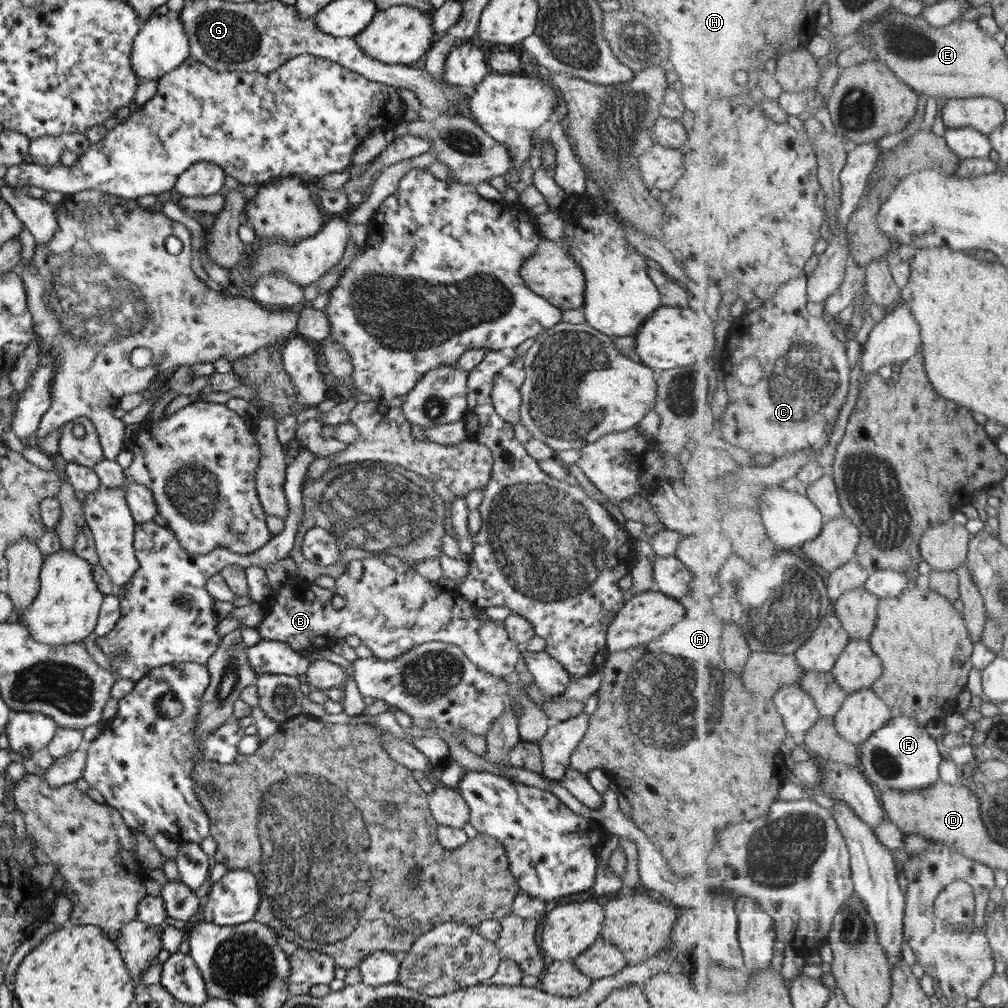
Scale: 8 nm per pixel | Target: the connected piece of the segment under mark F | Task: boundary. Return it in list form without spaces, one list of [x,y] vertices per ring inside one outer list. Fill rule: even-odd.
[[[903,716],[892,718],[887,726],[877,730],[859,746],[860,767],[868,780],[880,790],[921,790],[935,784],[940,779],[940,766],[944,762],[937,739],[933,738],[924,727],[919,725],[915,717]]]

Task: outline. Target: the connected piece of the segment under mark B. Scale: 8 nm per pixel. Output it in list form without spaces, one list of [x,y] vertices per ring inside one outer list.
[[[383,555],[349,561],[343,573],[335,578],[335,593],[344,600],[344,607],[335,609],[330,601],[322,601],[314,597],[311,592],[305,594],[305,584],[293,584],[291,588],[283,586],[277,593],[273,593],[263,605],[264,616],[260,622],[251,628],[256,630],[259,640],[274,640],[284,642],[295,650],[313,650],[328,647],[345,636],[357,636],[360,642],[367,646],[375,659],[391,660],[410,648],[419,646],[427,641],[441,641],[457,645],[464,655],[483,672],[503,679],[514,675],[513,666],[517,660],[520,646],[509,640],[502,621],[481,621],[476,617],[475,606],[459,596],[457,592],[447,593],[436,584],[428,582],[420,576],[413,563],[404,561],[393,555]]]

